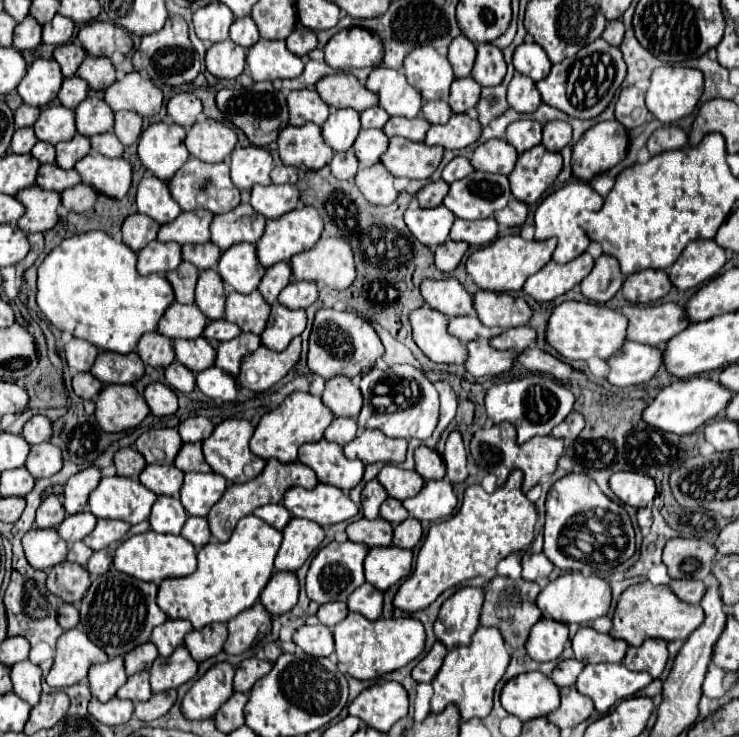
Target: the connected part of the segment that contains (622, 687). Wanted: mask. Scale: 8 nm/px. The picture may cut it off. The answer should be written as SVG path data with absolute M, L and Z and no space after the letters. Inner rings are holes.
M599 663L585 665L583 673L577 679L577 689L593 699L597 711L607 713L615 703L633 697L651 681L653 677L649 673L629 671L623 663Z

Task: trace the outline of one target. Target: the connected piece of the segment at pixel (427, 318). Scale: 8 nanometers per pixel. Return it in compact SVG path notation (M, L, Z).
M427 307L413 311L411 327L419 349L435 363L465 363L467 347L449 331L449 317Z

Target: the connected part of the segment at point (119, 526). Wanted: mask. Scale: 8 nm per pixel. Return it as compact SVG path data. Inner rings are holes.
M99 519L95 529L91 531L91 535L87 535L83 541L85 545L89 545L93 551L105 549L115 541L121 541L125 537L125 533L131 529L129 523L125 521L109 521L109 519Z

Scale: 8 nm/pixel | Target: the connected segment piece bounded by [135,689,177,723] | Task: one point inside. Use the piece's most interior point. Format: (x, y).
(160, 703)

